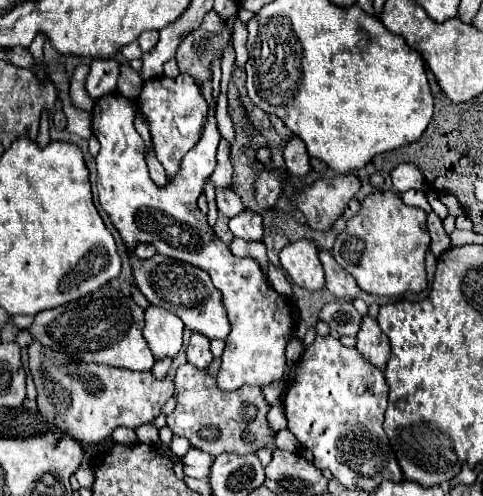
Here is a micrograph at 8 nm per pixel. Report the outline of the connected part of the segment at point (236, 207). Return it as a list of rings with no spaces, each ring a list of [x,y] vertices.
[[[216,188],[216,204],[218,204],[218,210],[228,218],[234,218],[248,210],[236,192],[230,192],[226,188]]]

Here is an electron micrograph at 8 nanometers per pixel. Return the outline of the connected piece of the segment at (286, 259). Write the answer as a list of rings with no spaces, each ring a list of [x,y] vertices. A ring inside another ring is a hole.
[[[298,240],[290,242],[280,252],[282,268],[288,272],[288,276],[304,290],[316,292],[326,286],[326,276],[322,262],[318,258],[318,246],[312,240]]]

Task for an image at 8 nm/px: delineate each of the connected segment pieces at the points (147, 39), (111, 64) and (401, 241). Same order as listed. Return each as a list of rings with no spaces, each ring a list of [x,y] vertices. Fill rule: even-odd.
[[[152,30],[152,32],[144,32],[144,34],[140,34],[138,44],[140,44],[140,48],[142,48],[142,52],[144,52],[144,54],[146,54],[146,52],[150,52],[150,50],[158,44],[158,32],[156,32],[156,30]]]
[[[116,58],[92,60],[90,74],[86,78],[88,94],[96,100],[104,94],[112,94],[116,90],[118,76],[120,76],[120,62]]]
[[[374,192],[362,200],[362,210],[354,218],[350,218],[346,230],[338,234],[332,248],[332,256],[348,274],[354,276],[354,280],[364,292],[380,298],[396,298],[406,292],[422,292],[428,286],[424,268],[428,244],[430,234],[426,228],[426,214],[420,208],[404,206],[400,196],[394,192]]]

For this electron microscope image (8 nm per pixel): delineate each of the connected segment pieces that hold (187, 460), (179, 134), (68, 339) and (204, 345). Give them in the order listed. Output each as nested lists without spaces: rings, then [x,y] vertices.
[[[190,448],[186,452],[186,456],[182,458],[182,466],[184,466],[184,474],[190,478],[200,478],[200,480],[208,480],[210,474],[210,466],[212,466],[214,458],[208,456],[206,452],[200,452],[196,448]]]
[[[180,74],[178,78],[160,76],[146,80],[142,94],[138,96],[138,108],[150,126],[156,158],[162,162],[168,180],[174,180],[180,170],[182,158],[186,156],[188,150],[196,146],[196,142],[204,132],[208,120],[208,102],[204,100],[194,78],[188,74]]]
[[[102,286],[100,290],[76,302],[36,314],[34,324],[28,328],[28,332],[42,346],[56,352],[64,352],[72,360],[88,364],[106,364],[114,368],[124,366],[130,370],[148,372],[154,366],[154,356],[146,340],[142,338],[142,328],[144,310],[120,290],[114,290],[112,286]]]
[[[192,334],[190,336],[190,344],[188,344],[188,362],[200,370],[208,368],[208,364],[212,362],[212,352],[210,352],[210,340],[206,336],[200,334]]]

